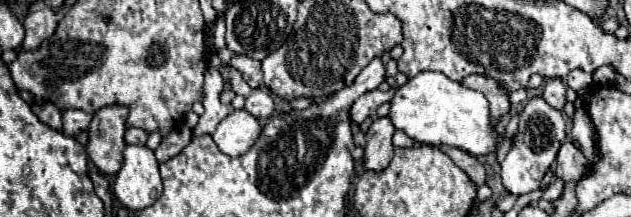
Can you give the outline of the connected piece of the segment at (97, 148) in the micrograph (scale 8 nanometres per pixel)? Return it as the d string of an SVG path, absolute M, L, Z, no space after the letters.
M112 104L112 106L100 108L94 116L94 124L88 126L88 140L90 142L86 144L86 152L102 174L116 174L122 168L122 160L124 160L122 152L126 148L126 142L124 142L126 118L128 118L128 108L122 104Z

